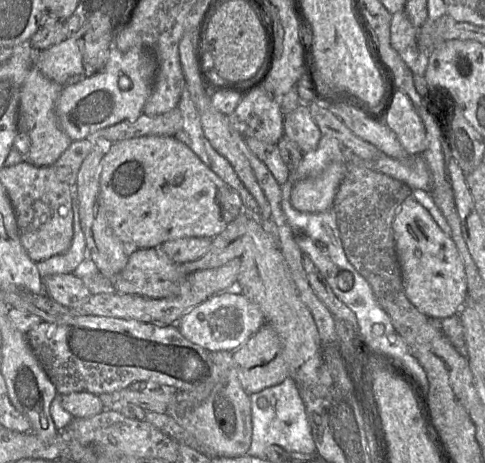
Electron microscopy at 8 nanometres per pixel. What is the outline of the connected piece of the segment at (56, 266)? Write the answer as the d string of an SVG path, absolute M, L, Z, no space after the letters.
M76 185L71 187L73 210L73 240L69 250L63 255L53 256L36 263L42 279L56 274L71 274L87 257L85 235L81 227Z

